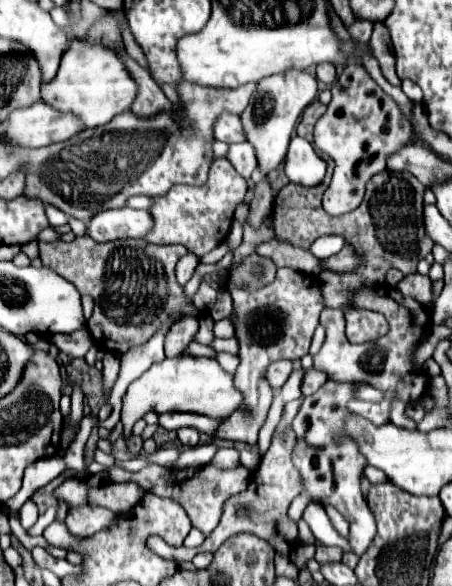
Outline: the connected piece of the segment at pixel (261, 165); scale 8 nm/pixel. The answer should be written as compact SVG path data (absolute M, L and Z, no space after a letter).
M290 69L288 73L264 77L264 81L258 83L248 107L244 109L240 117L242 117L242 125L246 131L246 139L256 149L258 169L262 175L276 171L276 167L284 161L290 135L294 127L298 125L302 111L316 99L316 95L318 95L316 79L310 73L298 71L298 69Z

